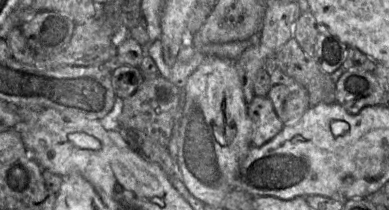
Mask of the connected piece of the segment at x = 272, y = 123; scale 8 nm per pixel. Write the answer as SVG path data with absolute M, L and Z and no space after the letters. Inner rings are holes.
M267 96L253 97L248 105L248 116L252 123L251 144L255 147L269 142L284 127Z

